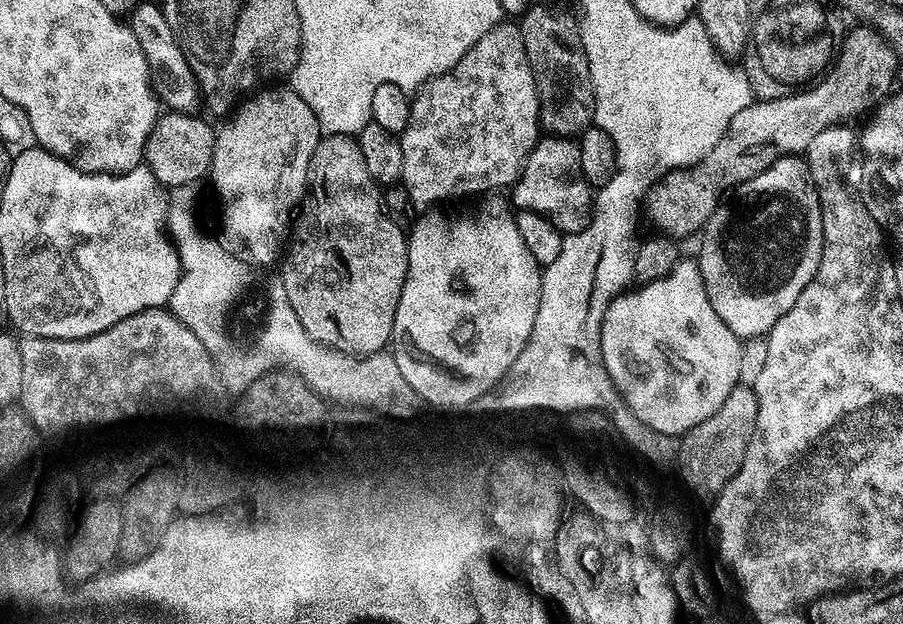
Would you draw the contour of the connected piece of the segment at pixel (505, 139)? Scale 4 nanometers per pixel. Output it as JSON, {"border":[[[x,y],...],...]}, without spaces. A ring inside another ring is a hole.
{"border":[[[502,22],[494,30],[482,34],[470,50],[466,50],[464,57],[458,61],[448,72],[443,72],[440,76],[430,78],[416,89],[411,97],[412,109],[410,110],[410,122],[406,122],[406,130],[399,133],[398,139],[402,146],[402,170],[400,180],[404,188],[408,191],[408,200],[419,210],[428,210],[433,206],[440,206],[443,200],[452,200],[455,196],[464,196],[467,192],[484,192],[487,188],[511,189],[517,178],[522,174],[526,166],[526,158],[532,153],[532,147],[536,141],[541,139],[542,125],[540,123],[540,95],[536,89],[536,79],[534,70],[530,66],[530,58],[526,58],[526,46],[522,42],[522,34],[519,27],[512,22]]]}

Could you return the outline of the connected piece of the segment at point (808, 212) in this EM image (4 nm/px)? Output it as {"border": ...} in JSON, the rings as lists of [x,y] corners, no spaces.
{"border":[[[799,155],[780,156],[754,178],[737,184],[726,202],[721,203],[704,225],[700,238],[700,273],[710,304],[718,316],[741,338],[763,337],[771,332],[778,318],[782,318],[782,314],[798,302],[798,294],[802,294],[802,290],[806,290],[806,286],[816,277],[822,262],[822,206],[818,190],[808,173],[807,159]]]}

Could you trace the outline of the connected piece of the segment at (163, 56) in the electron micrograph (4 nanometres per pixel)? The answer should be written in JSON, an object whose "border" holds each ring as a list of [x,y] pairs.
{"border":[[[156,3],[140,4],[134,8],[131,9],[133,12],[132,20],[130,19],[132,33],[138,38],[144,51],[144,59],[151,71],[164,75],[164,81],[161,84],[159,81],[158,84],[159,99],[173,112],[195,113],[202,100],[202,88],[199,83],[196,85],[196,76],[192,73],[193,65],[176,40],[174,30],[170,30],[170,22],[166,22],[163,7]]]}

